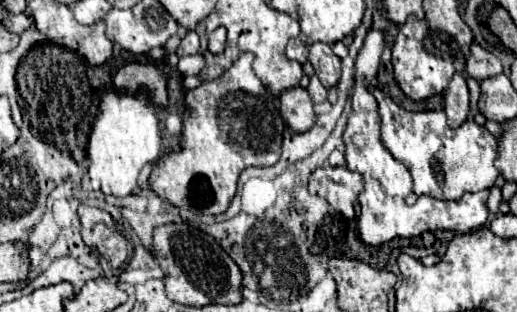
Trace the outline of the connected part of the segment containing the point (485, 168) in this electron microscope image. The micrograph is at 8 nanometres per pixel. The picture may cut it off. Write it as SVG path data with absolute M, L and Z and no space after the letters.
M468 78L467 84L470 90L470 114L468 120L456 130L446 124L444 110L404 110L378 88L370 88L378 102L378 114L382 120L382 142L390 154L402 160L410 170L414 178L414 196L426 194L438 200L460 200L464 192L492 188L500 174L494 166L498 156L498 142L484 126L474 122L474 114L478 112L476 104L480 98L480 84L474 78Z

